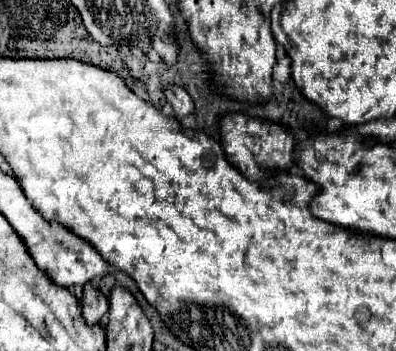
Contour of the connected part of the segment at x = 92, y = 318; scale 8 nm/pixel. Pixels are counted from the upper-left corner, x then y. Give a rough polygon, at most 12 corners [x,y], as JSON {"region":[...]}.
{"region":[[92,284],[84,286],[82,316],[86,324],[102,324],[108,298]]}

